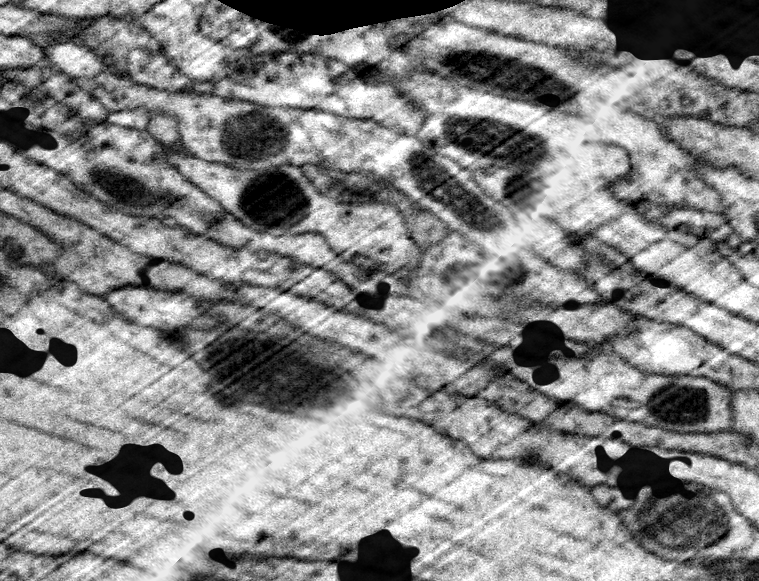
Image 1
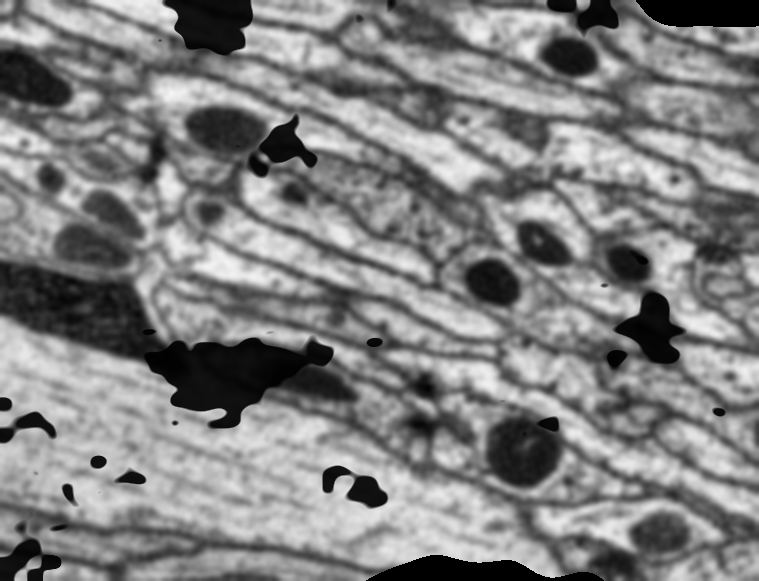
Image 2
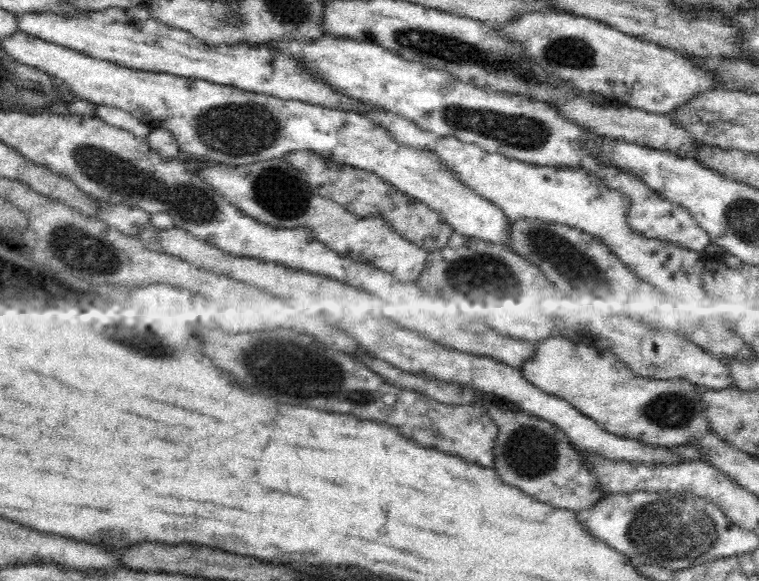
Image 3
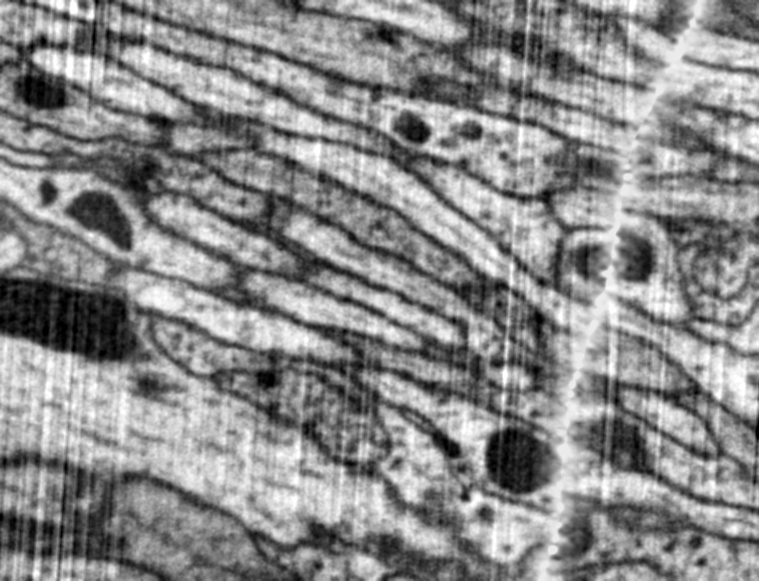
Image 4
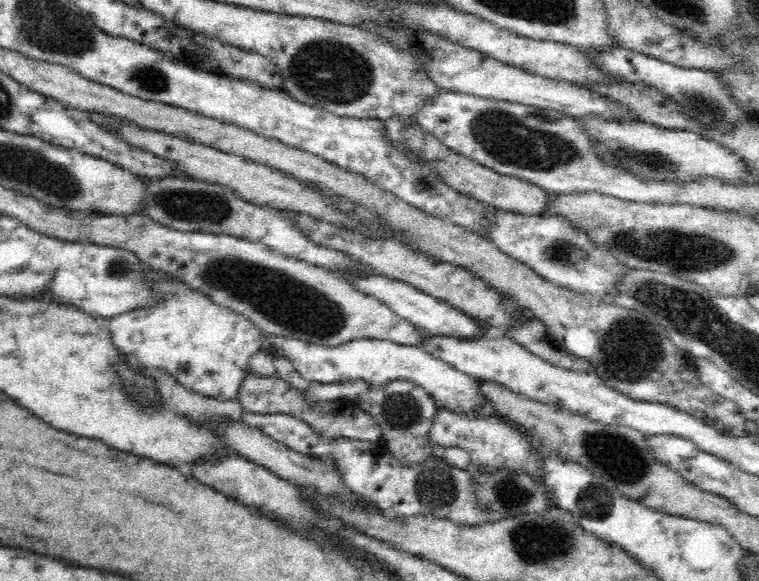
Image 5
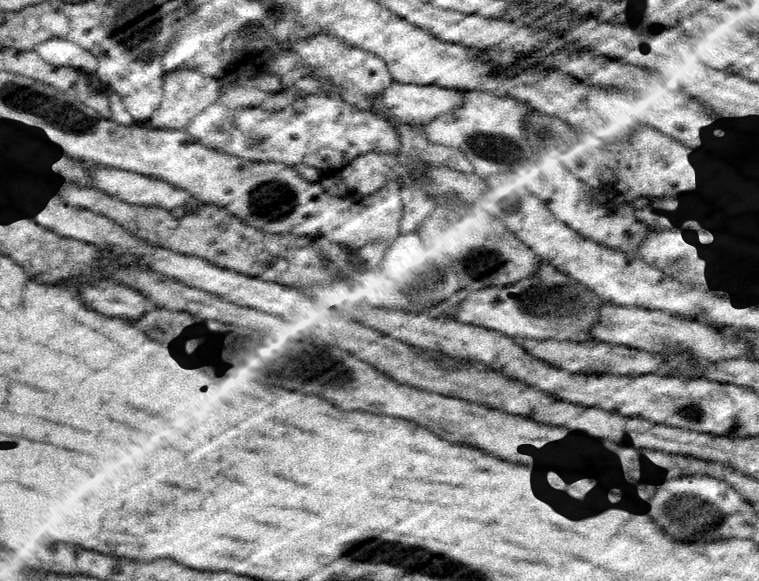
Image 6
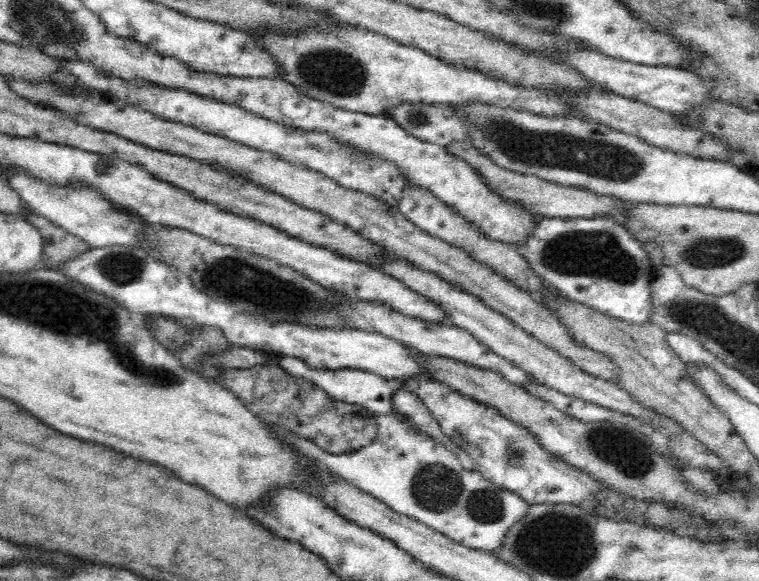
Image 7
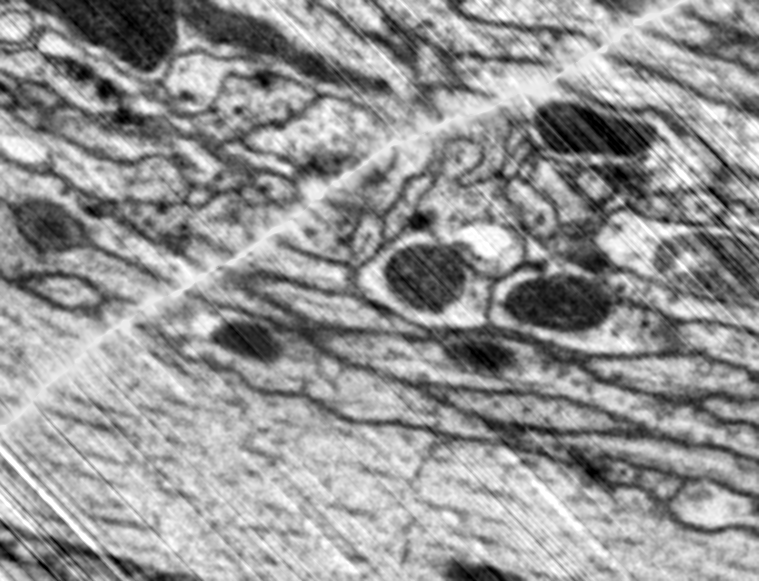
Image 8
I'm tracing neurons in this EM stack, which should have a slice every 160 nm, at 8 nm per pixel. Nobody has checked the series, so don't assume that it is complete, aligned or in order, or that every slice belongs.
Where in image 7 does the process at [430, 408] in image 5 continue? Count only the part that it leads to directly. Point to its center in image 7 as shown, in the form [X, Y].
[406, 404]

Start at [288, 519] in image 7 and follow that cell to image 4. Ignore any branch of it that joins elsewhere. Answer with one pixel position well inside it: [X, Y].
[348, 573]

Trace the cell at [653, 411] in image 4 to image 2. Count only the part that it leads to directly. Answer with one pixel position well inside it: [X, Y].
[696, 444]

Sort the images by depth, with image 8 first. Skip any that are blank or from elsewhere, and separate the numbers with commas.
8, 6, 1, 3, 2, 4, 7, 5

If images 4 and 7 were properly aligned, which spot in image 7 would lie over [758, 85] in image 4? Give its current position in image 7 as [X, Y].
[755, 95]

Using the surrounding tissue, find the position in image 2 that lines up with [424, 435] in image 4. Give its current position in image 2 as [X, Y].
[427, 425]

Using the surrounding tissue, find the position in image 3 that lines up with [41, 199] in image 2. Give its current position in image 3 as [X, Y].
[34, 199]

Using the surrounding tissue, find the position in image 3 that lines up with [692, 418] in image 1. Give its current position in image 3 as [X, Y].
[692, 426]

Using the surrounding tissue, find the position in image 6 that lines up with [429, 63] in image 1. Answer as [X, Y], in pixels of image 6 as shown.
[428, 61]

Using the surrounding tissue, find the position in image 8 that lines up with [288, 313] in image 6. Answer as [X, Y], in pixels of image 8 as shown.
[304, 300]

